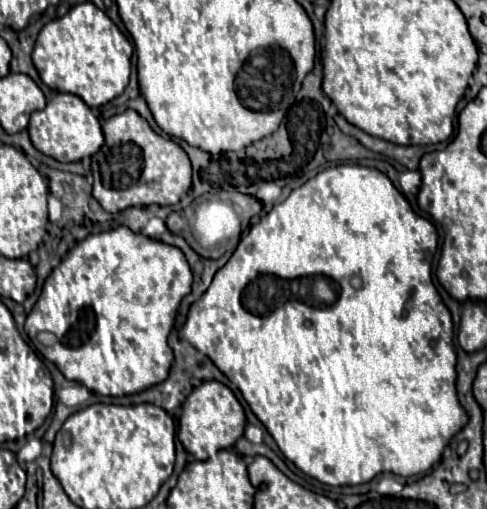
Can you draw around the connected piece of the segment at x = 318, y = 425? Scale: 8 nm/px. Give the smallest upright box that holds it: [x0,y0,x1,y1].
[181,163,467,487]

